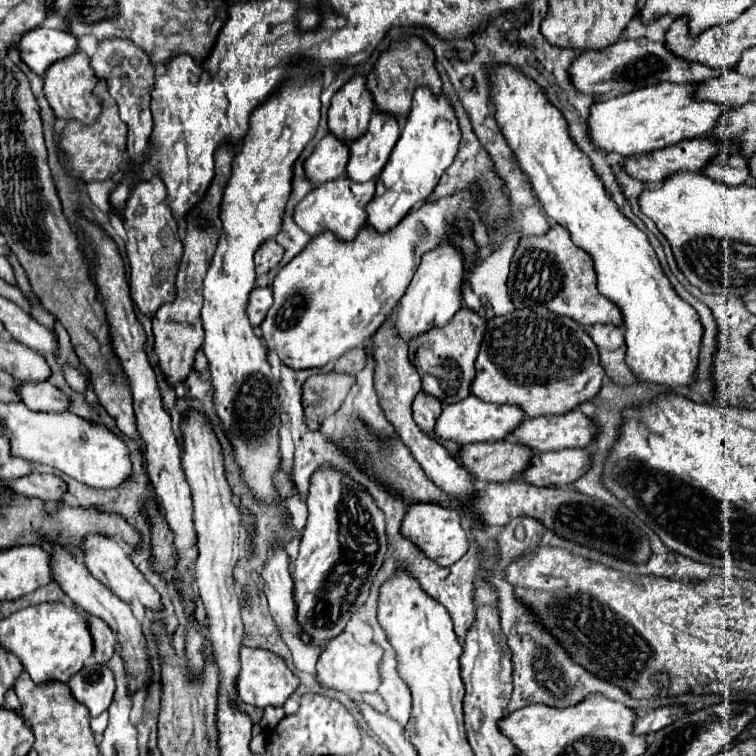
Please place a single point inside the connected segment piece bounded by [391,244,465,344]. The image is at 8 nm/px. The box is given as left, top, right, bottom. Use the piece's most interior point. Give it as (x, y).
(433, 297)

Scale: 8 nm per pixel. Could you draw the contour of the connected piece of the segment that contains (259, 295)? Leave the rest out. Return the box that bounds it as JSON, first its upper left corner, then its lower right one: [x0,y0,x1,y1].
[247,288,273,328]

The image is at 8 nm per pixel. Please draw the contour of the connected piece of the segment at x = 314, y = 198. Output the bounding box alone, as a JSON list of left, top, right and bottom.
[295,178,377,240]

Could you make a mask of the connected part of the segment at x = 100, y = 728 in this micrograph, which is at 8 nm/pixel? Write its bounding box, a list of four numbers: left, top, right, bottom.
[90,711,108,738]

